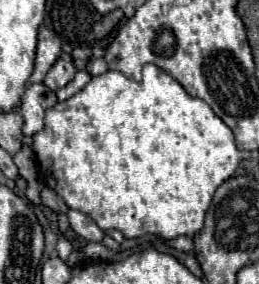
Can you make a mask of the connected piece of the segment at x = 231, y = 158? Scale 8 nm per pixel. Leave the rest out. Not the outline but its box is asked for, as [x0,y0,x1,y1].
[33,65,243,239]

